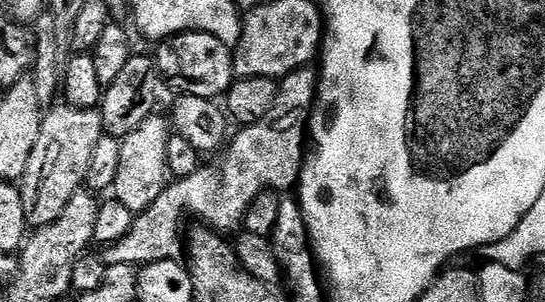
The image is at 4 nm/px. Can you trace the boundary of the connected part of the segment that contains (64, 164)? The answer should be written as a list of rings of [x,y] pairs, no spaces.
[[[56,103],[44,113],[30,163],[26,163],[24,176],[18,182],[29,230],[46,227],[62,215],[66,203],[87,182],[90,155],[94,155],[94,146],[102,136],[105,131],[99,108],[75,109],[67,103]]]

